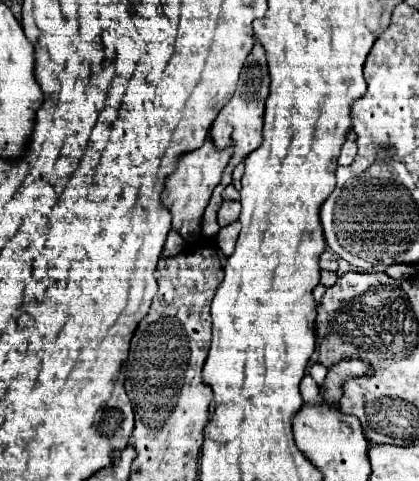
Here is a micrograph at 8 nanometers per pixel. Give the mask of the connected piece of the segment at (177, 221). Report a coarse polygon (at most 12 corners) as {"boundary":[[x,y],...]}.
{"boundary":[[208,137],[168,175],[162,203],[184,239],[200,233],[232,157]]}

